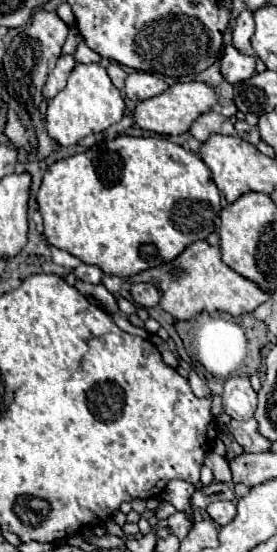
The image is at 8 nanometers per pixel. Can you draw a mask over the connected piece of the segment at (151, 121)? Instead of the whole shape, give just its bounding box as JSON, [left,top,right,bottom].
[133,81,217,135]

